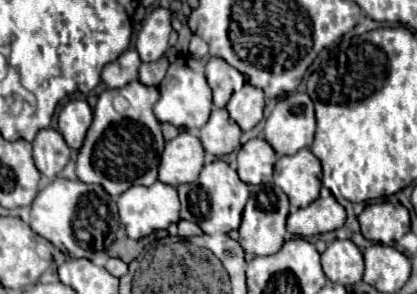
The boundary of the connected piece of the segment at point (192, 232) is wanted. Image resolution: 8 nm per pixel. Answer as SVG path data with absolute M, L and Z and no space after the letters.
M185 219L179 221L179 235L181 235L181 237L195 237L195 235L201 235L201 233L203 233L203 231L199 229L197 223L185 221Z

